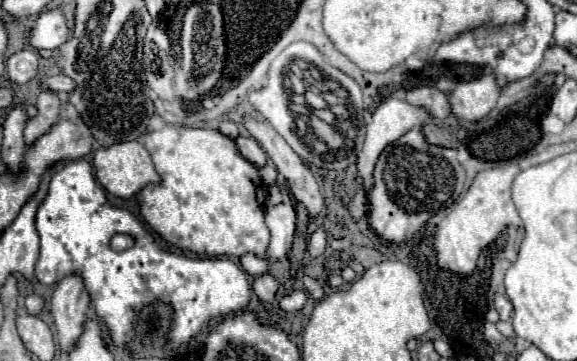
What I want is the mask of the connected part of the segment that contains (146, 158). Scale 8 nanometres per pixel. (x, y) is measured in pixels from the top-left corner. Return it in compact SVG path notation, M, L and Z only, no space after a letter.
M134 140L134 142L116 142L110 148L100 148L94 152L94 170L96 170L96 178L98 182L114 196L120 198L132 198L140 192L142 186L150 184L150 182L158 182L158 174L154 170L152 158L146 152L146 148Z

